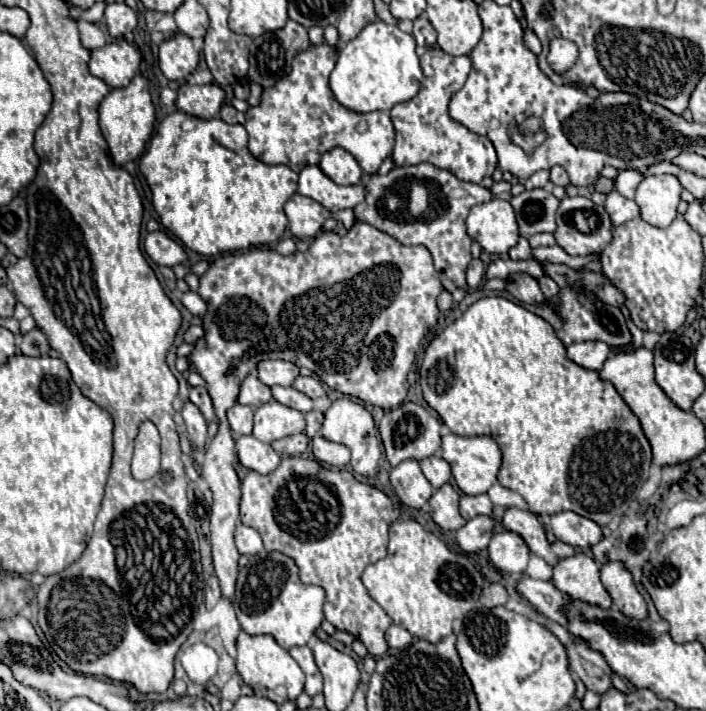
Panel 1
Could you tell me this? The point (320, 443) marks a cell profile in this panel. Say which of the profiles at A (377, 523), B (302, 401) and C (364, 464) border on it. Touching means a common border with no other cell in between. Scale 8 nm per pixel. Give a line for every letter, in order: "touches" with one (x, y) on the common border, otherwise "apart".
A: touches (326, 463)
B: apart
C: touches (340, 444)

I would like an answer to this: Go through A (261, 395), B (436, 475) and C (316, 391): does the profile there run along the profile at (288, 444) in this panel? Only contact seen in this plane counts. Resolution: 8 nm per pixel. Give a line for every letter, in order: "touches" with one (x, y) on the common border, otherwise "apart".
A: apart
B: apart
C: apart

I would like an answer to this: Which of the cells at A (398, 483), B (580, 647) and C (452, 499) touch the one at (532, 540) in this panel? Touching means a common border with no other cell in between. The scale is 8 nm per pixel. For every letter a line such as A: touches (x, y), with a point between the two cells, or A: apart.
A: apart
B: apart
C: apart

